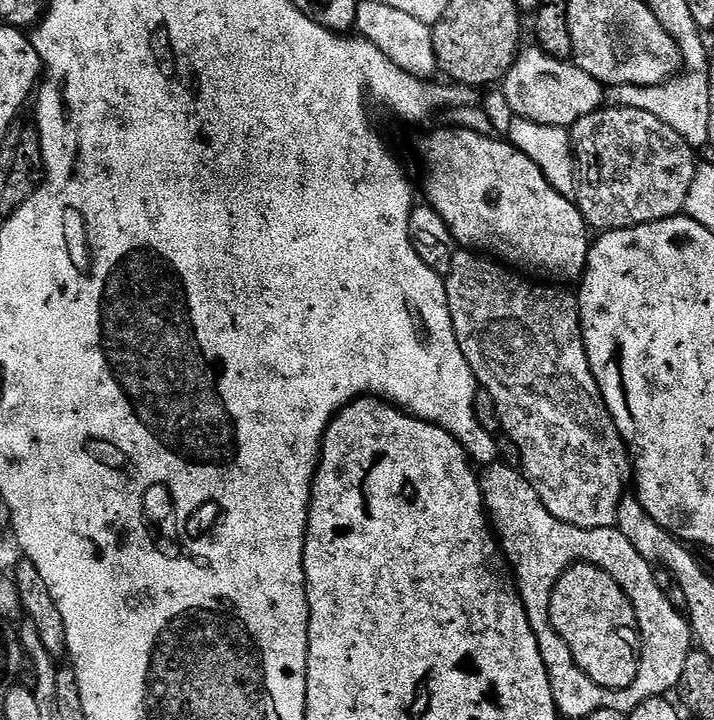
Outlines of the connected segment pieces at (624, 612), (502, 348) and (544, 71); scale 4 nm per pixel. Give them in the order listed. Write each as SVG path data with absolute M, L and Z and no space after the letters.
M586 563L574 564L569 567L560 576L552 591L548 619L553 630L570 648L579 668L600 688L628 689L637 680L642 663L637 615L634 614L633 604L626 598L622 588L601 567Z
M471 250L457 251L456 257L452 259L452 265L444 281L446 286L446 298L450 306L450 318L454 322L454 334L458 338L458 346L462 353L462 360L468 364L472 371L475 383L483 391L494 398L494 406L500 415L500 426L503 435L508 435L516 443L520 451L520 464L522 474L534 486L538 498L562 522L579 528L614 528L618 518L618 506L620 499L626 495L627 486L630 484L630 457L628 445L620 436L618 426L606 406L606 402L600 393L598 382L590 370L588 355L584 349L584 335L580 329L580 302L575 295L563 292L563 287L549 286L544 282L537 282L532 278L525 278L515 271L509 270L503 263L492 258L485 258Z
M535 46L527 48L517 55L502 81L506 102L510 102L510 110L517 118L571 129L578 118L594 114L605 103L605 85L590 78L590 74L586 74L586 70L579 68L575 62L555 60Z

